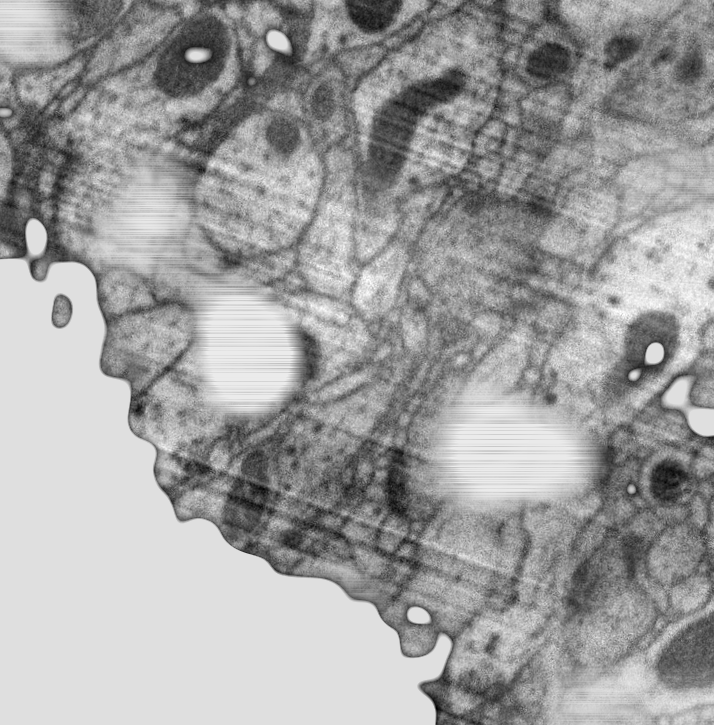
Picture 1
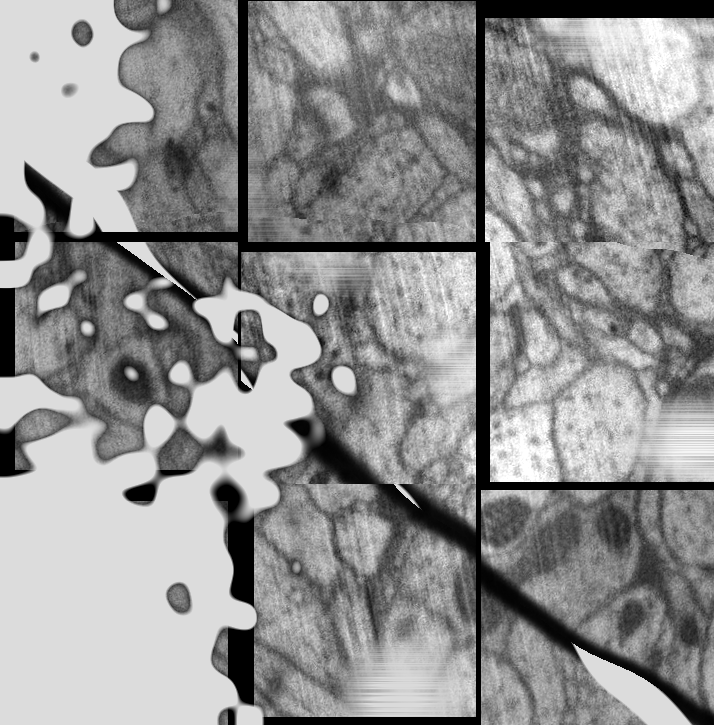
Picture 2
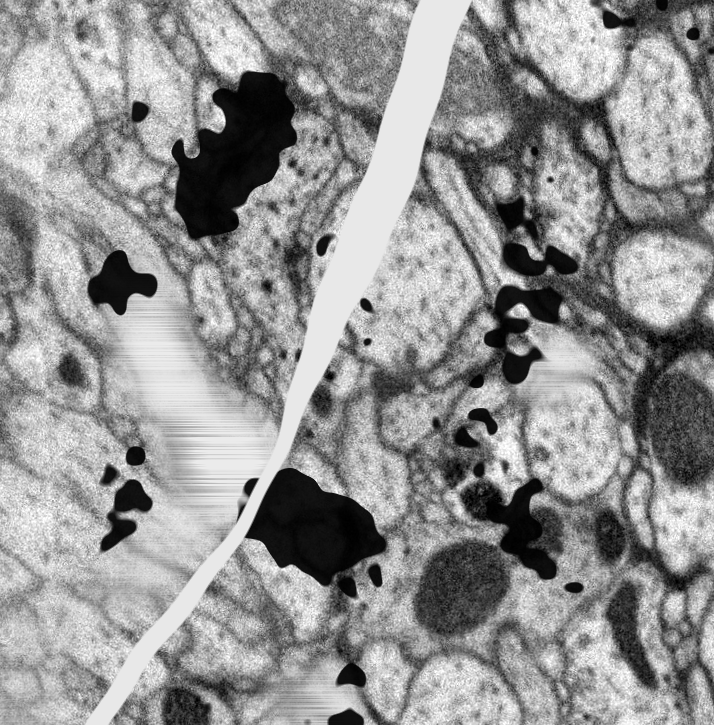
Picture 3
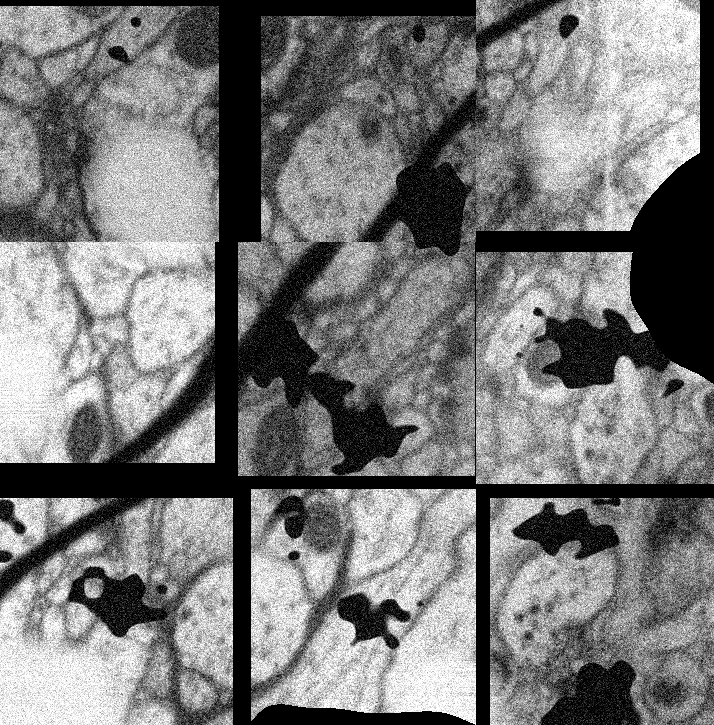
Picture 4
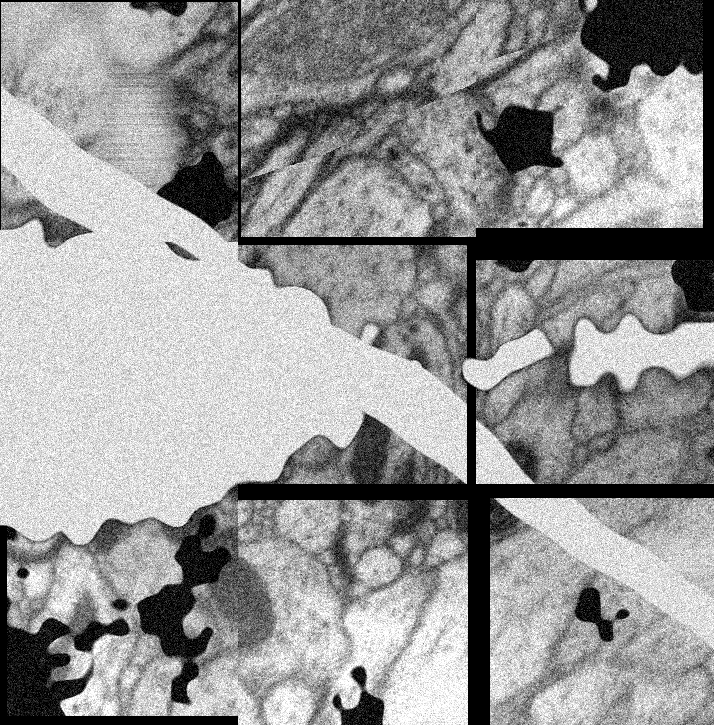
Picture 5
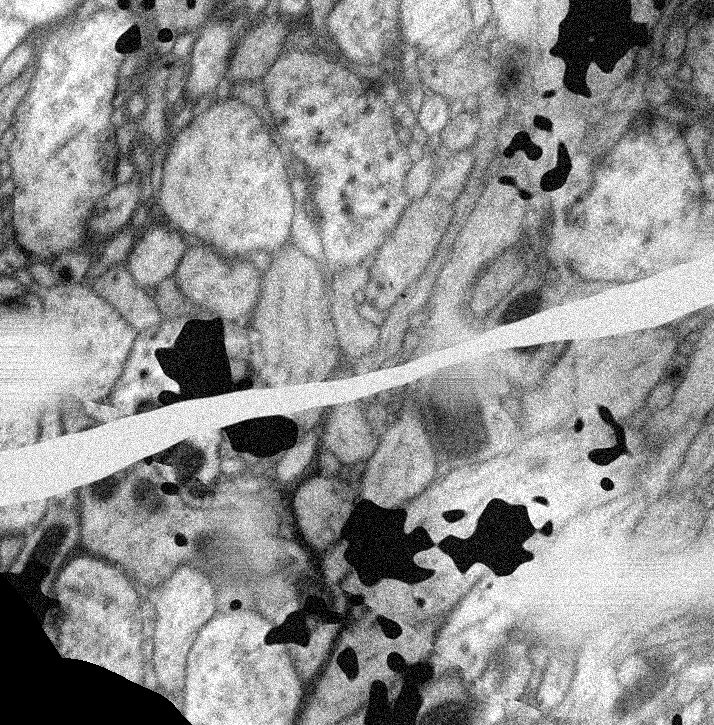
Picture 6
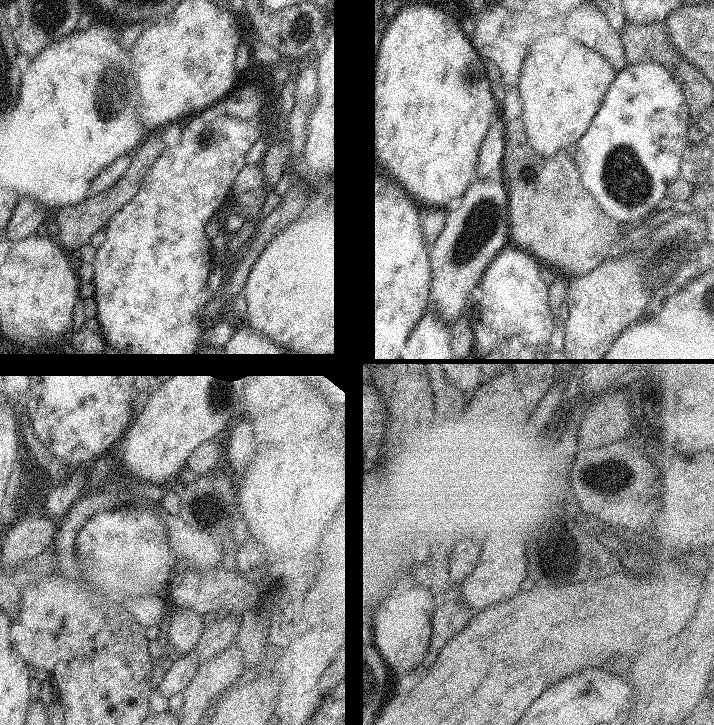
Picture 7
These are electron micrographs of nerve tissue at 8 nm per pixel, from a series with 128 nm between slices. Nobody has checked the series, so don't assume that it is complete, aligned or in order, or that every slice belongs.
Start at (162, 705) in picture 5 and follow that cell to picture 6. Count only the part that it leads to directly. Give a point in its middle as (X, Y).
(184, 604)

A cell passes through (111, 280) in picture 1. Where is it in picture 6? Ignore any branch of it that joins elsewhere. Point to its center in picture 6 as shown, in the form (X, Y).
(116, 286)

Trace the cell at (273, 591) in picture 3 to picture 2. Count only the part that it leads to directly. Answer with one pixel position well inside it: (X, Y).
(294, 527)

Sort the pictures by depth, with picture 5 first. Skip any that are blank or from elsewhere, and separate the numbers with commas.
5, 3, 2, 6, 7, 4, 1

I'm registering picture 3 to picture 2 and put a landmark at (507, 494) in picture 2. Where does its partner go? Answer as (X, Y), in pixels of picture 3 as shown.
(490, 472)

